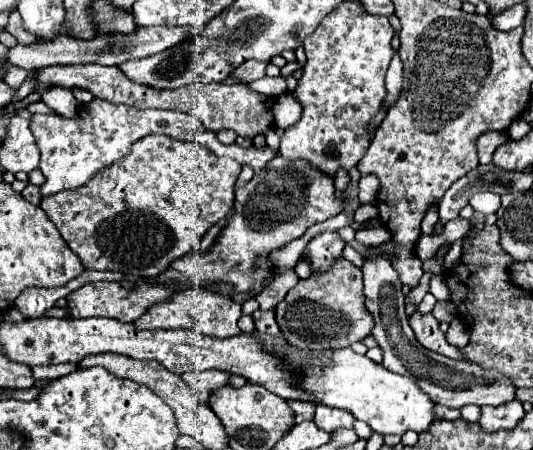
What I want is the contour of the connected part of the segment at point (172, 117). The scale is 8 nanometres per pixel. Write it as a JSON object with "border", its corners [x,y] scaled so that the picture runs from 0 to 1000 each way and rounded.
{"border":[[[174,220],[167,233],[152,238],[141,260],[126,264],[111,251],[66,251],[58,256],[54,282],[77,336],[77,384],[88,393],[77,411],[77,438],[103,433],[111,424],[129,424],[156,416],[178,393],[178,384],[208,371],[208,362],[231,353],[246,340],[246,322],[276,300],[313,300],[336,313],[366,313],[377,327],[400,336],[403,344],[426,344],[445,353],[452,367],[467,367],[486,384],[516,340],[505,327],[456,331],[448,322],[418,322],[407,313],[400,291],[388,291],[373,264],[340,247],[306,247],[306,242],[253,242],[238,233],[212,233],[197,220]]]}

